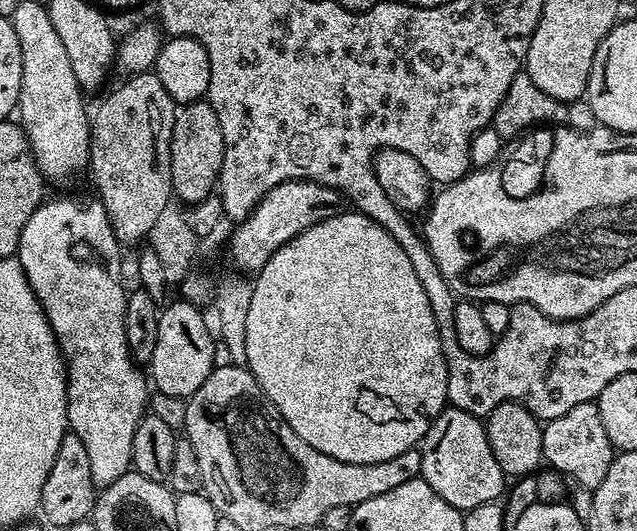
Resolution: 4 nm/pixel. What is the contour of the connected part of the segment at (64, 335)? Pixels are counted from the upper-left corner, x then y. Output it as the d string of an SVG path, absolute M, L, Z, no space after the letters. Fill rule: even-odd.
M65 195L62 199L46 198L35 209L35 213L31 213L31 221L27 221L27 225L23 225L23 233L19 237L19 245L17 246L16 259L21 263L23 273L27 277L27 281L31 285L31 289L35 293L35 297L40 301L42 309L45 311L47 321L51 325L51 329L57 338L57 344L61 350L61 354L65 356L65 365L67 368L67 417L69 418L68 430L79 437L79 441L83 441L83 446L87 449L87 458L91 464L91 481L99 488L104 489L107 485L111 485L115 481L119 481L119 477L123 477L123 473L127 473L133 467L133 446L135 445L135 433L142 415L146 414L147 404L151 398L151 387L147 382L142 368L135 362L129 352L127 345L127 337L123 329L123 313L125 312L125 296L127 288L121 284L121 267L117 264L117 258L120 257L122 248L117 242L115 233L111 229L111 221L107 217L107 209L103 209L100 199L90 197L90 199L72 199L71 196Z

